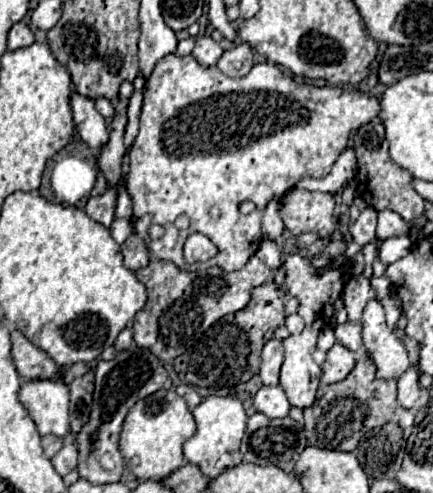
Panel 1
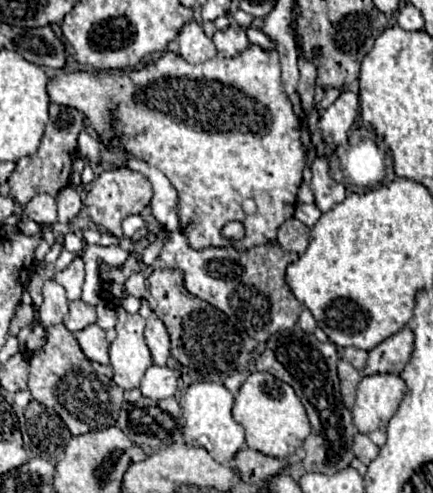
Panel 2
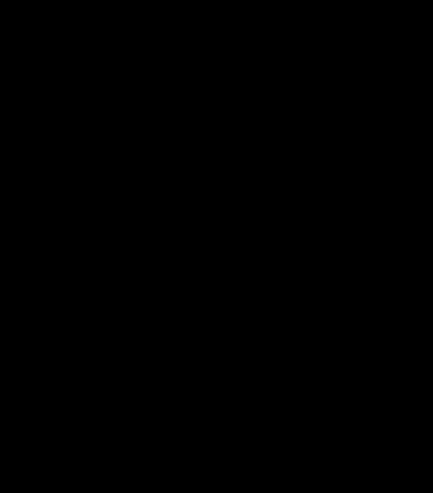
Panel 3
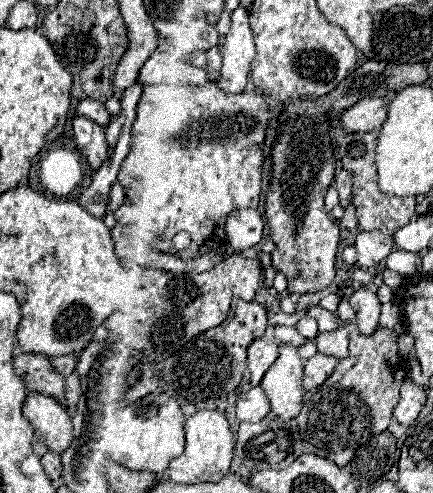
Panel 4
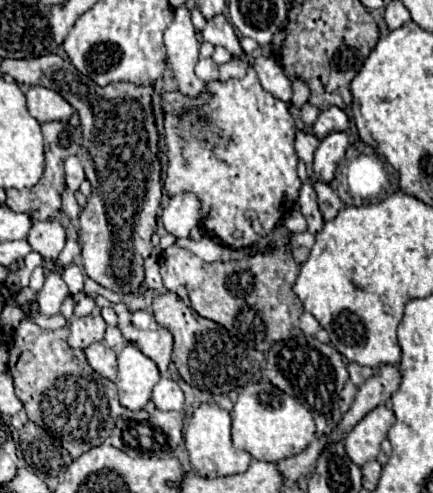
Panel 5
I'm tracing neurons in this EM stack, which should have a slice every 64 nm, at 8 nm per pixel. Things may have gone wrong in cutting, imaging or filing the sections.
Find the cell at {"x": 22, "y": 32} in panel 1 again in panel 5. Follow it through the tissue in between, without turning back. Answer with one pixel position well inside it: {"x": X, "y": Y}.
{"x": 396, "y": 13}

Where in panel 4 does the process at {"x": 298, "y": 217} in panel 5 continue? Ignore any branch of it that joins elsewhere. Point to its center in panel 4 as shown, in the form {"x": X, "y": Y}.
{"x": 124, "y": 215}

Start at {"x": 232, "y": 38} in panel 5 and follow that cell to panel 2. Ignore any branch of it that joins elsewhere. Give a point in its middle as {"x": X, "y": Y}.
{"x": 219, "y": 2}

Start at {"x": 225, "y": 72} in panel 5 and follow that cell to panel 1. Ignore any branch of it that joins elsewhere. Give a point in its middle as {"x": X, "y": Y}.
{"x": 205, "y": 53}

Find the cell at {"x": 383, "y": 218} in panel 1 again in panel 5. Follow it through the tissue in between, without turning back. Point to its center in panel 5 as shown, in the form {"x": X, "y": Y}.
{"x": 47, "y": 238}

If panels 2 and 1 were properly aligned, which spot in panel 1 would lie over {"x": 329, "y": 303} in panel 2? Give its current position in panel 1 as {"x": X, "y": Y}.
{"x": 101, "y": 318}

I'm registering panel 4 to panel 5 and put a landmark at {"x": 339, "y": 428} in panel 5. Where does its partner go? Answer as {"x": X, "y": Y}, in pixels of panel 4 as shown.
{"x": 83, "y": 421}

